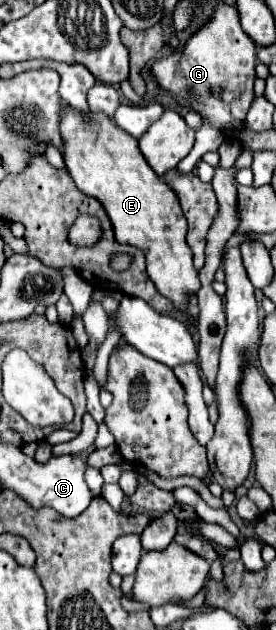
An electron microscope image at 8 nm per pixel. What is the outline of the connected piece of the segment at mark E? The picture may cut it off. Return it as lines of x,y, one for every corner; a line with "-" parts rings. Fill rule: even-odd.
66,105
60,113
60,137
64,165
76,187
104,205
116,241
142,249
148,275
158,291
180,311
186,311
188,293
200,289
200,279
192,265
192,251
186,243
186,217
176,193
146,163
138,141
112,119
106,119
106,115
90,113
90,119
86,119
86,115
78,115
78,111

